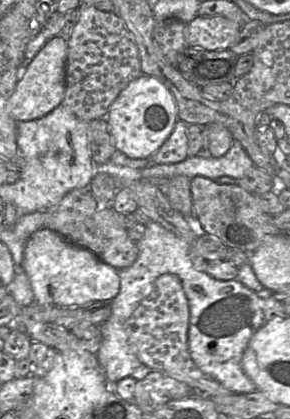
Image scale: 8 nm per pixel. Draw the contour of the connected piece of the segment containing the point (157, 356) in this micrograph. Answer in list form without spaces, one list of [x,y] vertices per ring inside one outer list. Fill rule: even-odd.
[[[164,274],[157,278],[151,293],[130,319],[130,349],[143,365],[187,384],[197,397],[235,394],[203,373],[192,360],[188,346],[189,320],[189,304],[180,279],[174,274]]]

